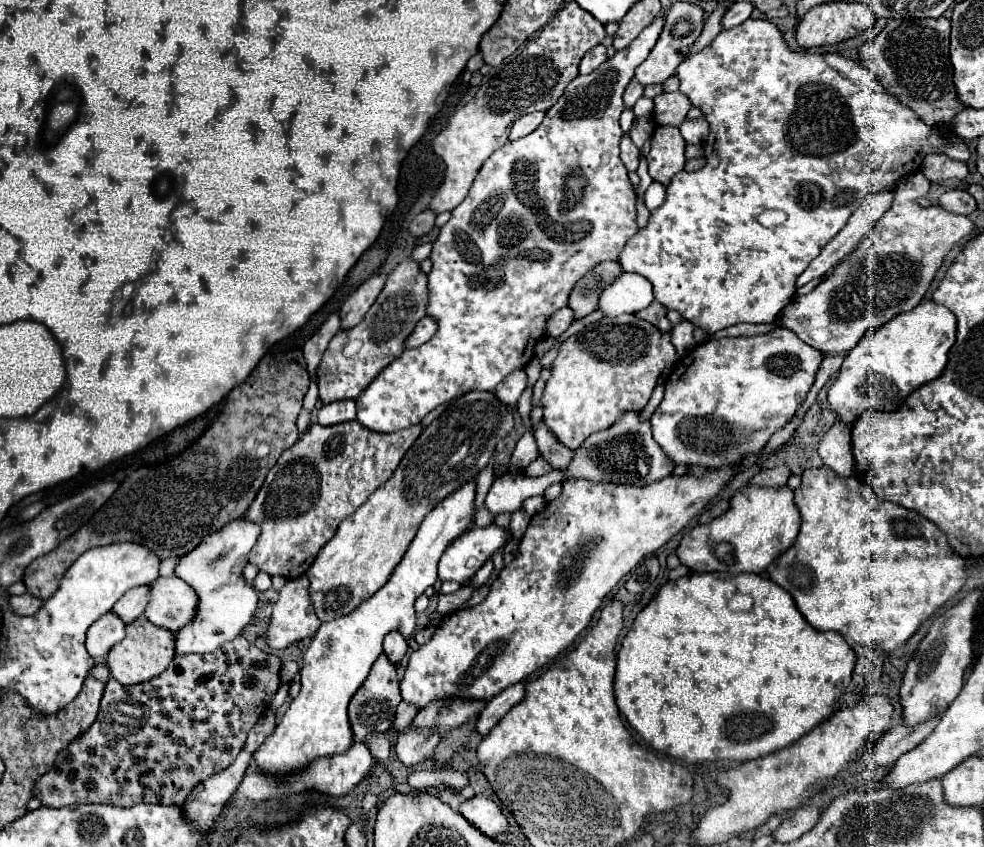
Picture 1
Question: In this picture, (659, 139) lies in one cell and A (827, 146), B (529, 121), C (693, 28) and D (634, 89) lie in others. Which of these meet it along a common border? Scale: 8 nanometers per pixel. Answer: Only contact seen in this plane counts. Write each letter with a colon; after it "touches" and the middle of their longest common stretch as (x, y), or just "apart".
A: touches (673, 176)
B: apart
C: apart
D: apart

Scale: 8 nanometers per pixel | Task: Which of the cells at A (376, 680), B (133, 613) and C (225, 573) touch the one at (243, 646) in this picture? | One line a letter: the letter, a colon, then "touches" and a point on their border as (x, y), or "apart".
A: apart
B: apart
C: touches (208, 652)

